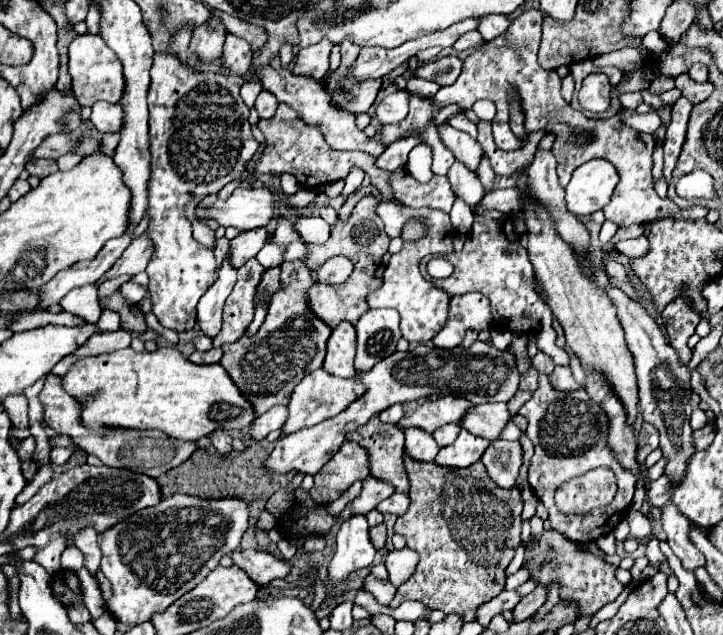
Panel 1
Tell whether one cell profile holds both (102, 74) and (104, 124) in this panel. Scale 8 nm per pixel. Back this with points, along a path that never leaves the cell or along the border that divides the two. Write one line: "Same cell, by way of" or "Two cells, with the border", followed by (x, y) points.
Two cells, with the border (91, 106), (96, 101), (99, 100), (108, 101), (108, 103), (111, 104), (119, 104)

